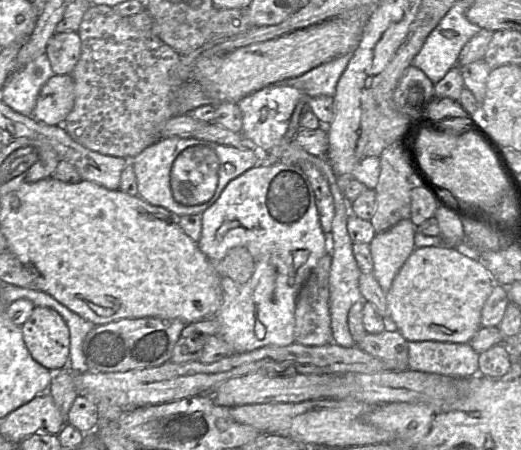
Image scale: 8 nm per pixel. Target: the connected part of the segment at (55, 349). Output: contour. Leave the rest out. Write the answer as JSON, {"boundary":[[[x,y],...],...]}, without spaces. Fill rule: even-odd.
{"boundary":[[[35,306],[21,328],[24,343],[35,361],[53,373],[68,366],[70,332],[57,311]]]}

